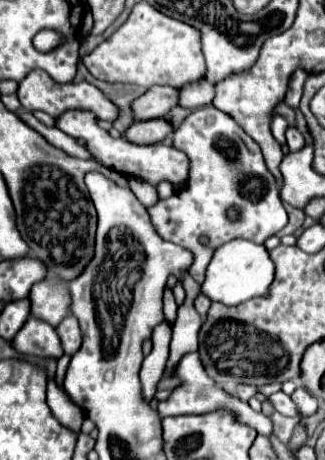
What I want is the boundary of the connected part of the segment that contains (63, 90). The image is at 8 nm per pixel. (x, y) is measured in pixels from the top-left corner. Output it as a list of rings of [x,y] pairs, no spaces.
[[[33,69],[27,73],[27,77],[19,83],[19,91],[17,91],[17,97],[21,101],[21,105],[35,113],[35,111],[45,111],[49,113],[53,119],[61,117],[65,111],[75,111],[75,109],[83,109],[83,111],[91,111],[95,113],[99,119],[105,119],[105,121],[113,121],[117,117],[117,107],[91,83],[55,83],[45,71],[41,69]]]

